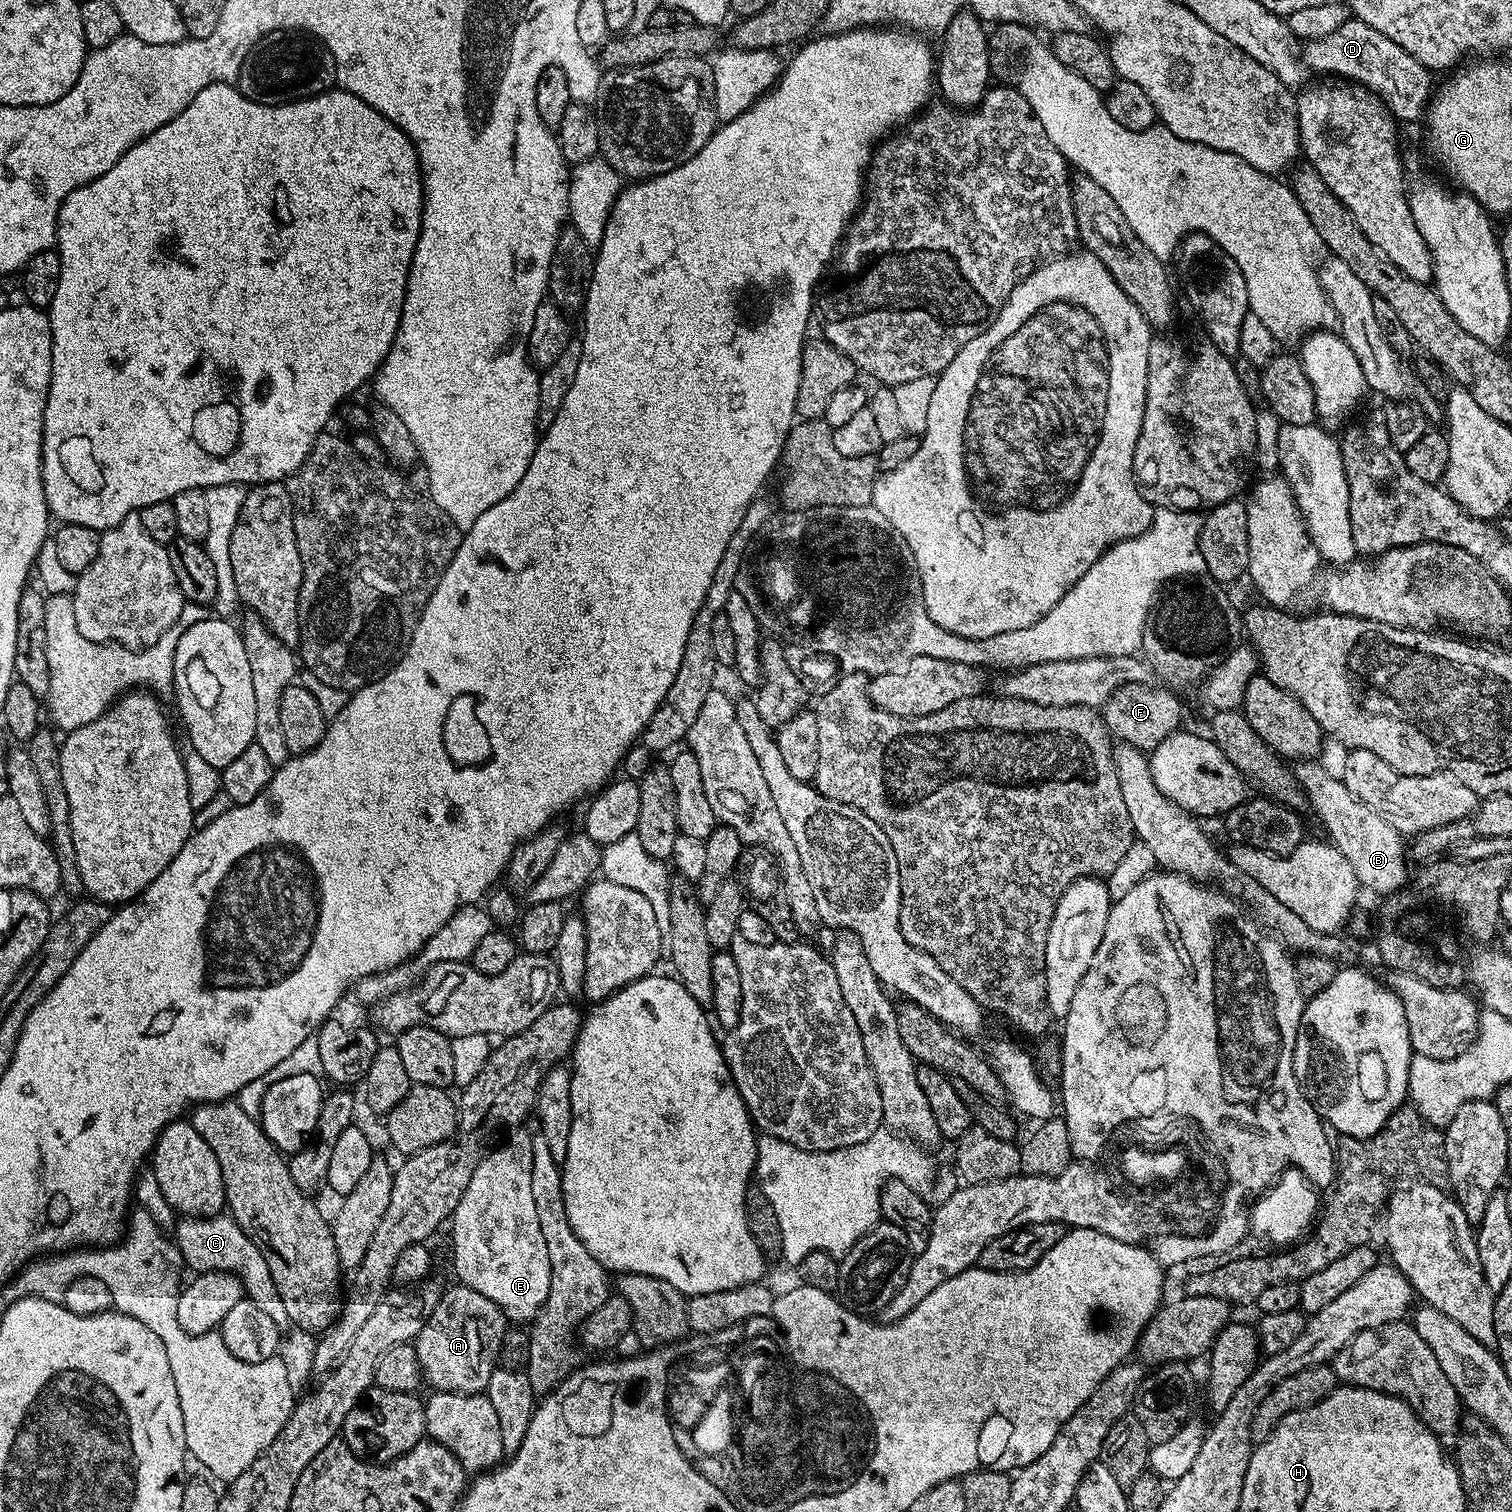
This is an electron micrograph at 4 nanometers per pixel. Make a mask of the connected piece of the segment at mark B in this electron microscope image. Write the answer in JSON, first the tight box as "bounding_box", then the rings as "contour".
{"bounding_box":[1294,758,1409,894],"contour":[[[1308,758],[1297,763],[1294,768],[1296,783],[1306,797],[1307,807],[1313,808],[1324,828],[1328,831],[1327,839],[1354,866],[1356,880],[1365,889],[1379,894],[1391,894],[1409,883],[1408,860],[1405,837],[1382,814],[1370,810],[1345,786],[1339,775],[1331,776],[1315,759]]]}

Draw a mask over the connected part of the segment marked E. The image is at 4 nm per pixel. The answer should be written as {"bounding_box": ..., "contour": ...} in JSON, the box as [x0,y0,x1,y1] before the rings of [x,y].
{"bounding_box":[450,1130,550,1322],"contour":[[[524,1130],[513,1131],[505,1144],[493,1152],[485,1151],[478,1166],[473,1170],[469,1185],[462,1194],[458,1206],[450,1214],[452,1224],[452,1264],[463,1287],[478,1290],[478,1294],[490,1298],[504,1311],[509,1321],[531,1322],[542,1310],[546,1296],[550,1294],[550,1253],[538,1230],[538,1213],[534,1207],[534,1193],[531,1173],[534,1171],[532,1136]]]}

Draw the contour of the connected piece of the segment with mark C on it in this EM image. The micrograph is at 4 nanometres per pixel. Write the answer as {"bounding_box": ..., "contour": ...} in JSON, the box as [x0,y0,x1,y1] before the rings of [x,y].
{"bounding_box":[174,1215,289,1326],"contour":[[[231,1215],[201,1216],[184,1218],[175,1225],[174,1243],[180,1251],[180,1259],[196,1272],[233,1272],[240,1276],[240,1284],[245,1288],[247,1299],[259,1306],[274,1322],[281,1326],[289,1323],[286,1306],[282,1306],[282,1298],[278,1298],[278,1286],[274,1286],[274,1278],[270,1278],[270,1266],[266,1266],[266,1258],[262,1258],[262,1250],[246,1238],[246,1234]]]}

